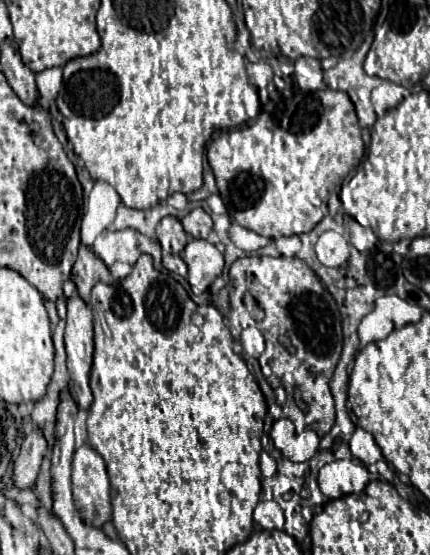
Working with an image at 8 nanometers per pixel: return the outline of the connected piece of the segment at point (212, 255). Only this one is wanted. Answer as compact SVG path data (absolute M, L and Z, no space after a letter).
M190 240L184 248L184 262L188 266L188 282L194 294L206 292L224 268L222 252L208 240Z

